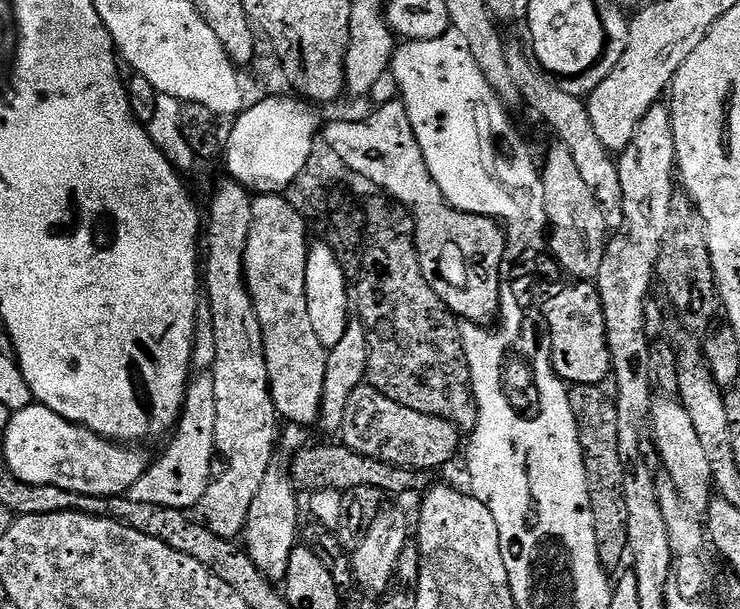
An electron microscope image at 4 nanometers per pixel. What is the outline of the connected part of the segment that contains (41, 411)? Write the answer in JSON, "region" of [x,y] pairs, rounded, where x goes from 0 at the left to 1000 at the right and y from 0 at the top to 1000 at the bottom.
{"region":[[[43,662],[41,667],[35,667],[35,673],[24,673],[16,678],[14,693],[8,700],[8,719],[3,726],[3,744],[8,752],[8,759],[12,762],[12,770],[32,793],[45,795],[46,798],[81,798],[85,805],[100,806],[111,813],[127,813],[138,816],[165,814],[172,811],[176,805],[176,798],[181,798],[181,791],[186,791],[186,785],[192,785],[192,778],[200,768],[201,757],[195,755],[195,749],[189,742],[182,742],[182,734],[169,732],[166,727],[155,722],[146,722],[142,716],[134,716],[127,713],[120,703],[111,703],[107,696],[95,693],[84,683],[84,680],[76,680],[73,673],[68,673],[59,663]]]}

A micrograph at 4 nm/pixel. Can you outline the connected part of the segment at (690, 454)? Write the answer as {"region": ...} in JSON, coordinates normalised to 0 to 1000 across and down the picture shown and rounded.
{"region":[[[888,649],[881,660],[878,704],[886,721],[886,736],[892,741],[892,752],[897,759],[900,778],[907,783],[916,811],[928,824],[942,844],[957,839],[958,828],[965,819],[965,796],[959,757],[938,706],[938,693],[932,693],[932,680],[924,672],[918,655],[907,650]]]}

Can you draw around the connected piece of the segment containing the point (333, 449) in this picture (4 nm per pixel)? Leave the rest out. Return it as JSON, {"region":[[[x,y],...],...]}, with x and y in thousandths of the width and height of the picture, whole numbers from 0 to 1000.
{"region":[[[464,727],[427,729],[423,736],[411,736],[400,750],[392,755],[392,780],[401,803],[420,811],[430,805],[450,801],[458,808],[472,808],[484,798],[500,798],[512,808],[564,808],[572,810],[585,800],[585,777],[582,773],[565,775],[559,768],[532,765],[527,759],[516,759],[511,752],[500,752],[484,745],[478,739],[466,736]]]}

